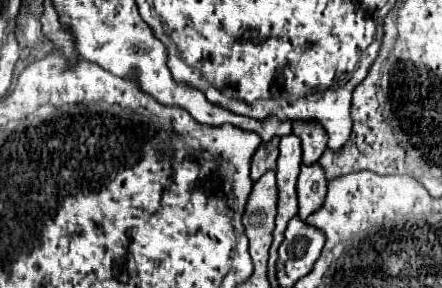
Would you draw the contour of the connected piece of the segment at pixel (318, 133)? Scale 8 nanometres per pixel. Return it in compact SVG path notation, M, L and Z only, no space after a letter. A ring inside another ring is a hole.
M294 122L292 134L296 134L302 140L304 150L304 164L312 164L322 156L326 150L326 130L316 122Z

